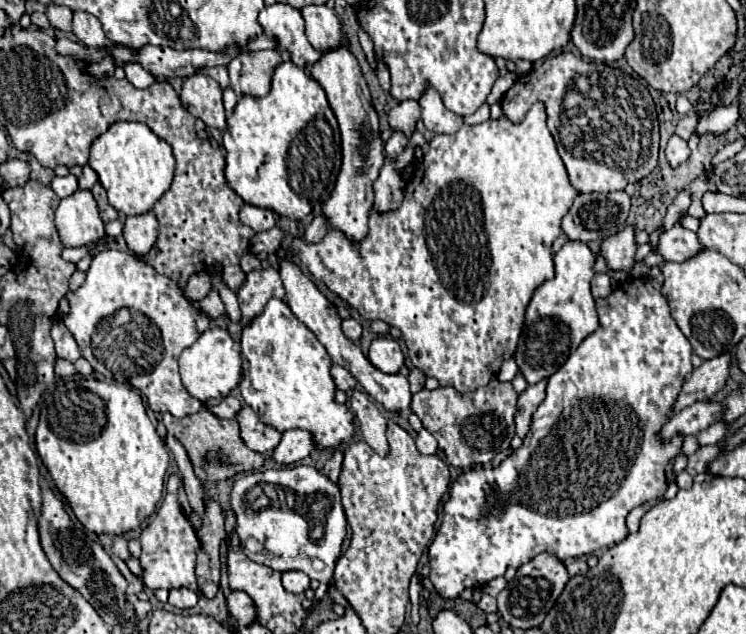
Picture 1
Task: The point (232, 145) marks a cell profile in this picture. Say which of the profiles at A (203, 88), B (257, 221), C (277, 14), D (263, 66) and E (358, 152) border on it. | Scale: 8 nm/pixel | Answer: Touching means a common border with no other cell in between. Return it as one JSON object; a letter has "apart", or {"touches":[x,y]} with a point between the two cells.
{"A":{"touches":[225,123]},"B":{"touches":[263,207]},"C":{"touches":[295,64]},"D":{"touches":[270,84]},"E":{"touches":[339,134]}}

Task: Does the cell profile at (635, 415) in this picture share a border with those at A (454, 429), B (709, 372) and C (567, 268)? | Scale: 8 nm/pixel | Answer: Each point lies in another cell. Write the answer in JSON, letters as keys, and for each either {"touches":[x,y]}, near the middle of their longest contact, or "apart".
{"A":{"touches":[475,467]},"B":{"touches":[680,389]},"C":{"touches":[582,341]}}

